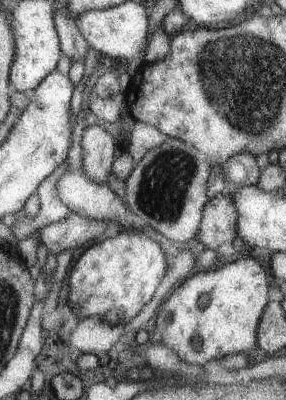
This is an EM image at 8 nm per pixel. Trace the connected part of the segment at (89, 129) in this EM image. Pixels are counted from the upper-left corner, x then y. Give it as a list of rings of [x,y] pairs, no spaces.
[[[87,126],[82,131],[82,171],[99,184],[107,184],[115,151],[114,137],[99,127]]]

